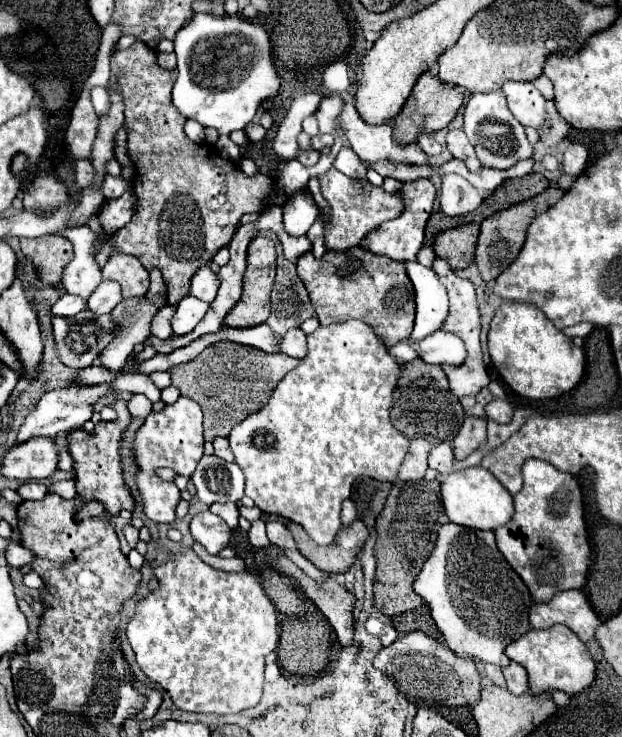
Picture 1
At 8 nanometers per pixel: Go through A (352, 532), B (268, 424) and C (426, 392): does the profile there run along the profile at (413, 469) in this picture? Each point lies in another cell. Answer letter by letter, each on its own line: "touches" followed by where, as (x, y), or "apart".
A: apart
B: touches (402, 460)
C: touches (423, 438)

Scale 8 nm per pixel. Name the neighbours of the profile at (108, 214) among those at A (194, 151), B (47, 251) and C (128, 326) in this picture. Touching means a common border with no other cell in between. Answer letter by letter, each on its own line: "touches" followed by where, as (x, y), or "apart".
A: touches (132, 214)
B: apart
C: apart

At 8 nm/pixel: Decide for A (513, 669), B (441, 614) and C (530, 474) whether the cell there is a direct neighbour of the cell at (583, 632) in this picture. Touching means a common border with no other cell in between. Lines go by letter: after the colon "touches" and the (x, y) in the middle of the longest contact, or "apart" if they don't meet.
A: apart
B: touches (528, 615)
C: touches (555, 594)

